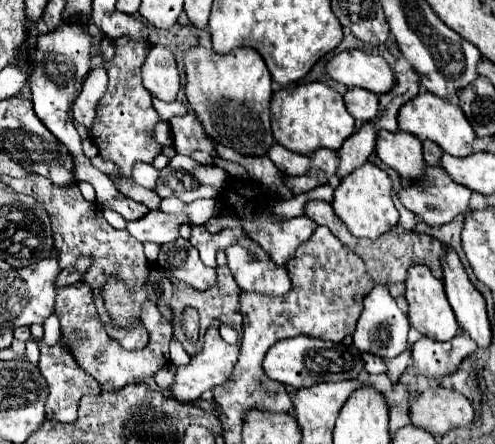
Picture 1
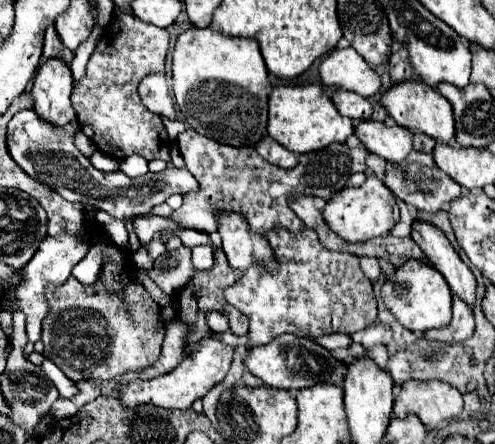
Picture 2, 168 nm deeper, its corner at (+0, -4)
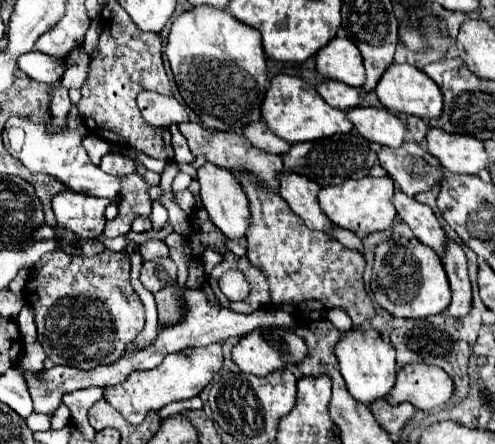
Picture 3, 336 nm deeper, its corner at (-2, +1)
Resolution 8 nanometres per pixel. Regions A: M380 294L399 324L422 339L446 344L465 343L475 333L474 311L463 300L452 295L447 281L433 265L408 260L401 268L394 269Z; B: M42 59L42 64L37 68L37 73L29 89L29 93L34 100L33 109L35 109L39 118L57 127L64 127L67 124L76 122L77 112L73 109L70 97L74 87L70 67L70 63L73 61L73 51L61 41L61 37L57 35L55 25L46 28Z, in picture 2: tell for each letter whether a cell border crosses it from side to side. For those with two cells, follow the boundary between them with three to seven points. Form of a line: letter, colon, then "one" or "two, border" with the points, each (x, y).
A: two, border (452, 295), (451, 318), (448, 325), (439, 329), (428, 329), (420, 336)
B: two, border (43, 60), (56, 56), (69, 63)

